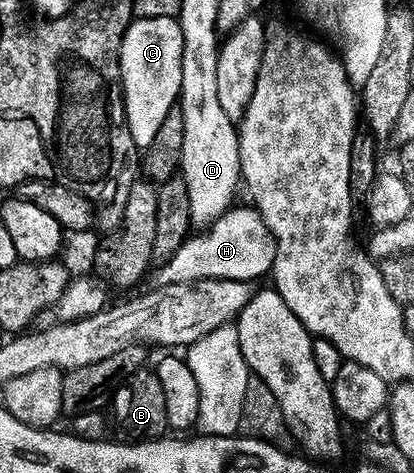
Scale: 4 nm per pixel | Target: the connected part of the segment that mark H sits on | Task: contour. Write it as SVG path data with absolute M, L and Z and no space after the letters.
M247 206L241 209L233 207L227 211L221 220L210 226L209 230L199 237L192 236L174 253L159 271L154 272L154 284L158 288L165 286L177 286L184 284L195 284L201 281L229 281L255 283L261 277L267 277L276 261L276 247L268 231L266 223L261 219L253 207Z

